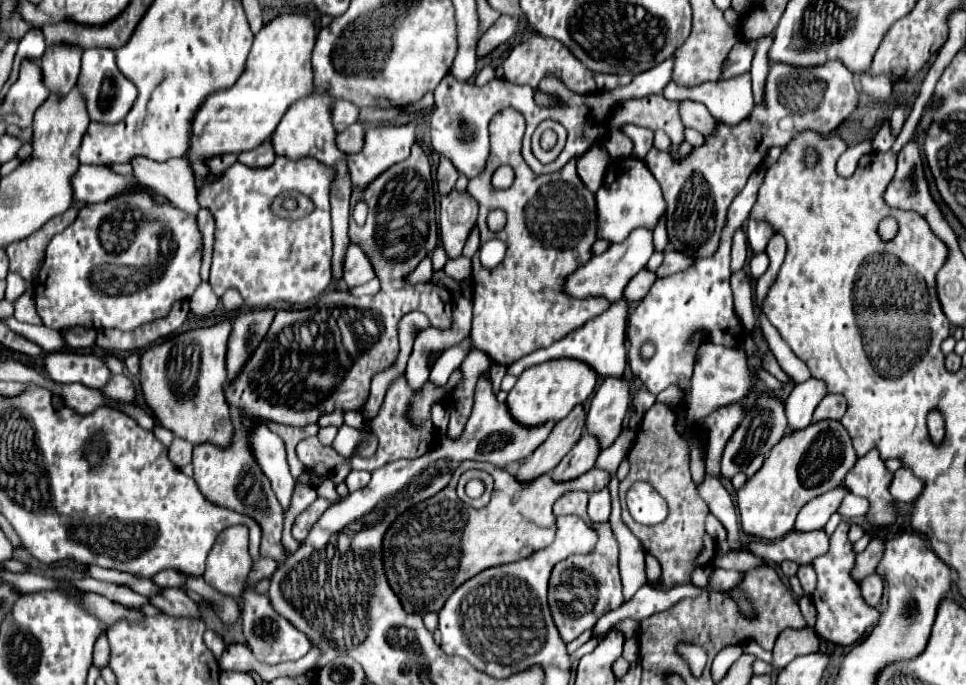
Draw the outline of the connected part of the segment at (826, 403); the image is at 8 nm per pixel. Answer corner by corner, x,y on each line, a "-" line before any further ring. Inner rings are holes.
827,394
815,414
813,414
813,422
819,422
819,420
841,420
845,414
845,402
843,402
843,396
841,394

